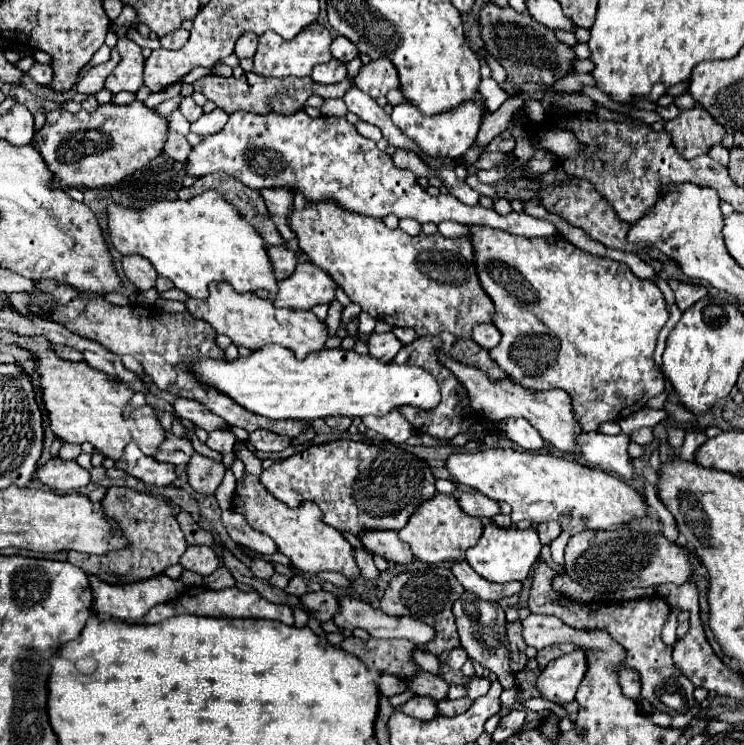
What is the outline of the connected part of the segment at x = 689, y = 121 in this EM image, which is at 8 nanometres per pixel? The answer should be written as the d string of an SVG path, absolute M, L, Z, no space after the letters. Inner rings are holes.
M701 107L685 109L675 119L665 121L665 131L673 135L673 147L685 159L707 155L715 143L725 137L725 127Z

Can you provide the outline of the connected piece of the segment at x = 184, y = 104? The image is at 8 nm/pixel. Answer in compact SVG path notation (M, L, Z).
M183 97L179 103L179 111L185 115L187 121L197 121L203 115L203 109L193 101L193 97Z

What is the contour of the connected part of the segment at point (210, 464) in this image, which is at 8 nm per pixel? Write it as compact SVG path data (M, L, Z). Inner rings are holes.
M195 453L191 457L191 463L187 465L187 475L189 475L189 485L201 493L201 495L215 495L217 487L223 481L225 465L211 461L205 455Z

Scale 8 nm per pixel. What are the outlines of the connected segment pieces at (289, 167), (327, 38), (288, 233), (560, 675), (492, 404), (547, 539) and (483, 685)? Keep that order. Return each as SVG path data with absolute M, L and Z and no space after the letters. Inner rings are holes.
M303 109L291 117L257 117L247 111L233 113L223 131L205 137L193 147L187 161L189 175L203 177L217 171L225 171L227 175L241 179L243 185L255 191L287 187L289 191L301 191L309 203L335 201L345 211L375 219L397 215L399 219L411 217L419 223L455 221L469 227L493 227L523 237L557 235L557 229L549 221L527 213L499 215L497 211L481 205L467 207L451 195L431 197L425 189L421 189L413 171L395 167L391 155L379 151L375 141L361 137L345 117L311 119ZM359 147L363 147L363 151L359 151Z
M311 23L307 25L299 35L295 35L291 41L285 41L281 35L273 33L273 31L265 31L259 37L259 47L257 53L253 55L253 65L255 65L255 73L263 75L263 77L305 77L311 75L313 67L319 63L327 63L333 55L329 51L331 45L331 33L319 25L319 23Z
M279 189L279 191L261 191L261 195L265 199L269 215L275 221L281 237L285 241L289 241L291 237L295 237L295 233L289 227L289 215L293 211L293 193Z
M571 651L541 669L537 677L537 691L543 699L553 703L571 703L575 699L575 691L587 671L587 663L583 659L583 651Z
M443 359L443 363L445 363L447 369L451 369L457 375L459 381L465 383L465 389L467 389L469 399L471 399L471 407L479 415L483 415L483 417L487 417L487 419L491 419L495 423L499 423L503 419L509 419L509 417L523 417L523 419L527 419L543 435L543 439L547 443L551 443L559 451L563 451L563 453L575 453L579 449L577 437L581 433L581 425L575 419L575 409L573 409L571 397L565 391L559 391L559 389L531 391L531 389L519 387L511 379L505 379L503 383L491 383L487 379L487 375L483 375L483 371L479 371L475 367L459 365L453 359Z
M541 523L537 527L537 531L539 531L539 537L541 537L541 543L551 543L555 537L559 537L561 527L559 527L559 523Z
M471 677L471 681L465 685L465 689L467 689L467 697L471 699L471 701L475 701L477 697L481 697L481 695L485 695L487 691L489 691L489 685L491 685L491 681L487 679L487 677Z

